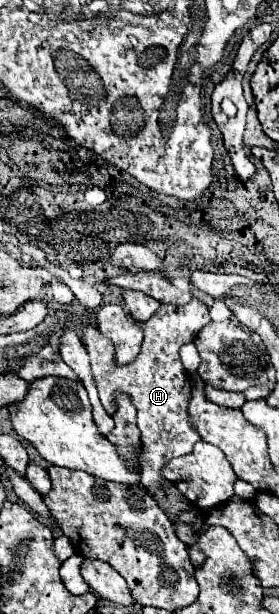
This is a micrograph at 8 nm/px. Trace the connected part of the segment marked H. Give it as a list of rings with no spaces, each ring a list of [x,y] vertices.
[[[192,298],[188,304],[182,306],[162,304],[148,322],[140,324],[144,328],[144,348],[130,364],[124,366],[116,364],[114,346],[98,330],[84,328],[84,336],[82,336],[82,344],[92,362],[92,372],[104,410],[110,416],[116,412],[118,408],[114,402],[116,394],[126,394],[138,410],[138,428],[142,432],[142,454],[140,454],[142,486],[150,492],[152,498],[156,498],[156,502],[162,508],[166,502],[166,498],[160,496],[162,492],[160,482],[164,480],[160,476],[162,468],[174,456],[188,454],[194,448],[194,444],[200,440],[186,410],[192,390],[190,390],[190,376],[180,362],[178,350],[180,346],[192,342],[208,322],[210,322],[208,306],[196,298]]]

